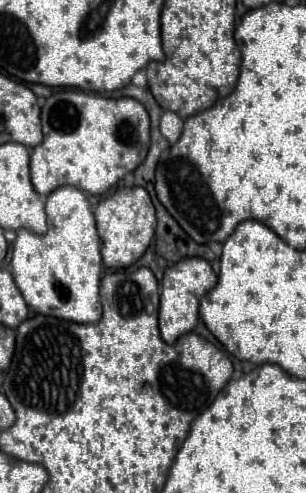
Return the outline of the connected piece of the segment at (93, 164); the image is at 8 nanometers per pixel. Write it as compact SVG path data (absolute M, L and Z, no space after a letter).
M62 88L42 106L44 142L30 154L32 184L38 194L48 196L60 186L76 186L90 194L104 194L116 186L128 172L136 170L150 148L150 118L146 108L134 98L108 98L97 93Z

